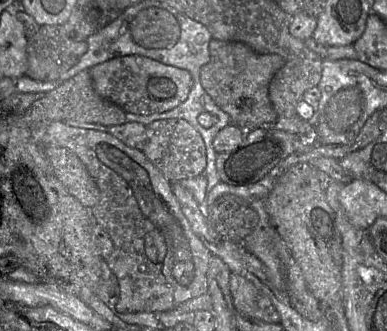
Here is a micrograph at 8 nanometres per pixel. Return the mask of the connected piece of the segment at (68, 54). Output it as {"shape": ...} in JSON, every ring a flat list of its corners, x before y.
{"shape":[[42,25,37,32,27,38,27,70,25,75,41,82,56,81,79,62,87,51,86,41,70,39,63,25]]}

